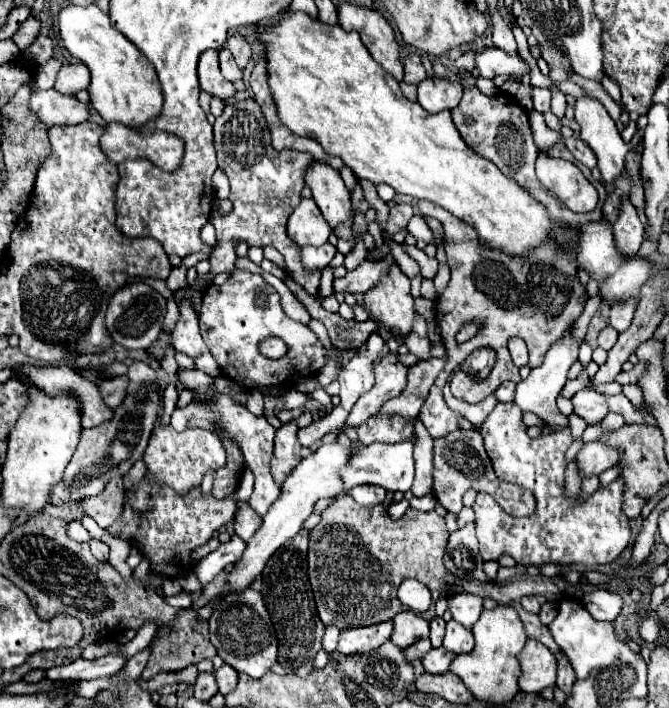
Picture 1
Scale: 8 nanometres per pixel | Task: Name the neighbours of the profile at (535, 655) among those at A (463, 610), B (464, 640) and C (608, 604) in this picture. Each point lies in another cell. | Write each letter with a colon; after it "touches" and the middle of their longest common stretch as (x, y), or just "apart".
A: apart
B: apart
C: apart

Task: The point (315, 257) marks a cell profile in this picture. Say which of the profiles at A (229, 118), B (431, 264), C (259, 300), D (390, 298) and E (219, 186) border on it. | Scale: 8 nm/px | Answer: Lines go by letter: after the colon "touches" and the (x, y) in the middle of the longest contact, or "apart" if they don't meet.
A: touches (303, 265)
B: apart
C: apart
D: apart
E: apart

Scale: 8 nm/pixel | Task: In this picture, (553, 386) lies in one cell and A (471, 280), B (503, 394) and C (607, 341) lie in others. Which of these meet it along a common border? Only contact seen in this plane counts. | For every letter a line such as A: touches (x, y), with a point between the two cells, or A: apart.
A: touches (548, 350)
B: touches (514, 393)
C: apart

